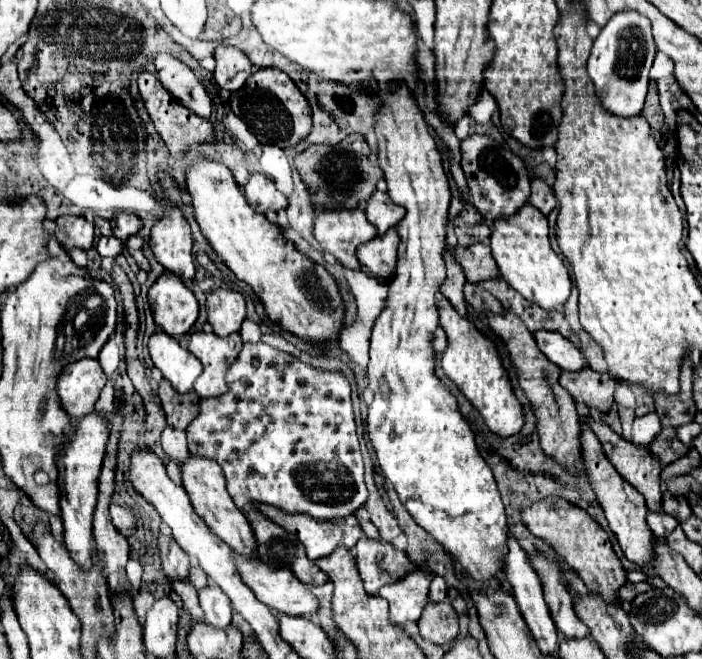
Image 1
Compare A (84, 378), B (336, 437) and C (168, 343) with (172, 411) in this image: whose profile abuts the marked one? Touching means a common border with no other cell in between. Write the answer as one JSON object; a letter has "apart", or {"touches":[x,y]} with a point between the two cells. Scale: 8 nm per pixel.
{"A":"apart","B":{"touches":[197,415]},"C":{"touches":[175,389]}}

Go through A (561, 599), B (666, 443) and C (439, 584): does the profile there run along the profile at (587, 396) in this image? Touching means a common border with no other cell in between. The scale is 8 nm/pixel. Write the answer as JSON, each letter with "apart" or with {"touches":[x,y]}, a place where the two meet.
{"A":"apart","B":"apart","C":"apart"}

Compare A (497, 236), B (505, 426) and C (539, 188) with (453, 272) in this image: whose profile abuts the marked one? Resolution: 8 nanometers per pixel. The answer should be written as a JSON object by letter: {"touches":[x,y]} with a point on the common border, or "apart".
{"A":"apart","B":{"touches":[455,308]},"C":"apart"}

